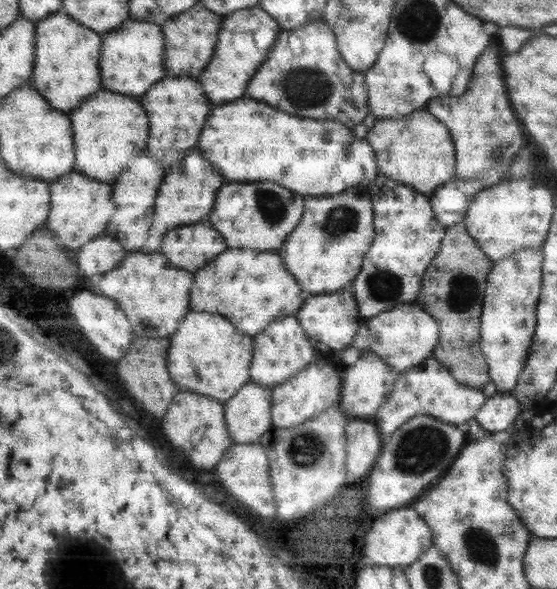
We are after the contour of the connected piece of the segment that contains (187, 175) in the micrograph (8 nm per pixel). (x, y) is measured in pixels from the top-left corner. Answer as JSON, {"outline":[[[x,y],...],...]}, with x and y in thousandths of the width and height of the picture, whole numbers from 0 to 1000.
{"outline":[[[345,248],[341,256],[334,256],[334,263],[329,263],[327,270],[309,277],[300,290],[309,290],[309,301],[305,301],[305,294],[293,295],[294,304],[284,317],[284,334],[276,341],[273,382],[266,389],[266,406],[262,406],[259,419],[248,428],[273,430],[284,426],[289,414],[287,399],[294,399],[298,392],[305,392],[316,382],[352,379],[352,375],[363,374],[366,365],[375,365],[377,355],[384,348],[388,324],[406,307],[393,297],[391,289],[379,282],[377,275],[359,267],[352,248]]]}

